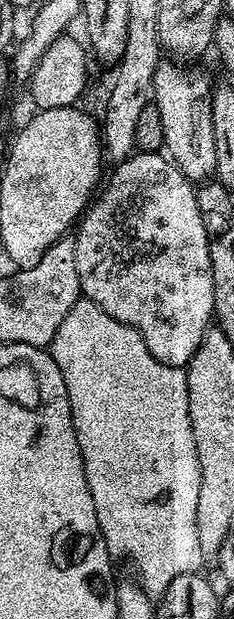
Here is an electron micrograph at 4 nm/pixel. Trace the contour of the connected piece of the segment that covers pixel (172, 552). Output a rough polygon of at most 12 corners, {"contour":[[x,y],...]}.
{"contour":[[81,298],[49,346],[97,526],[158,598],[199,572],[183,368]]}

